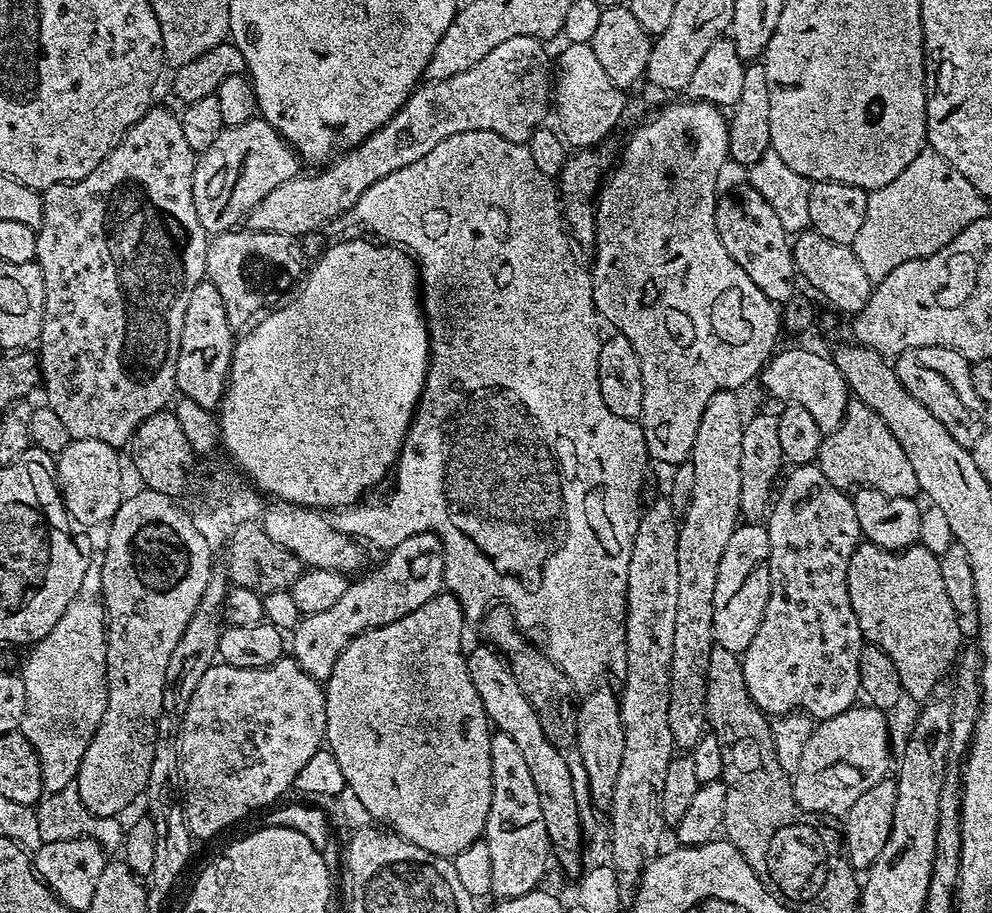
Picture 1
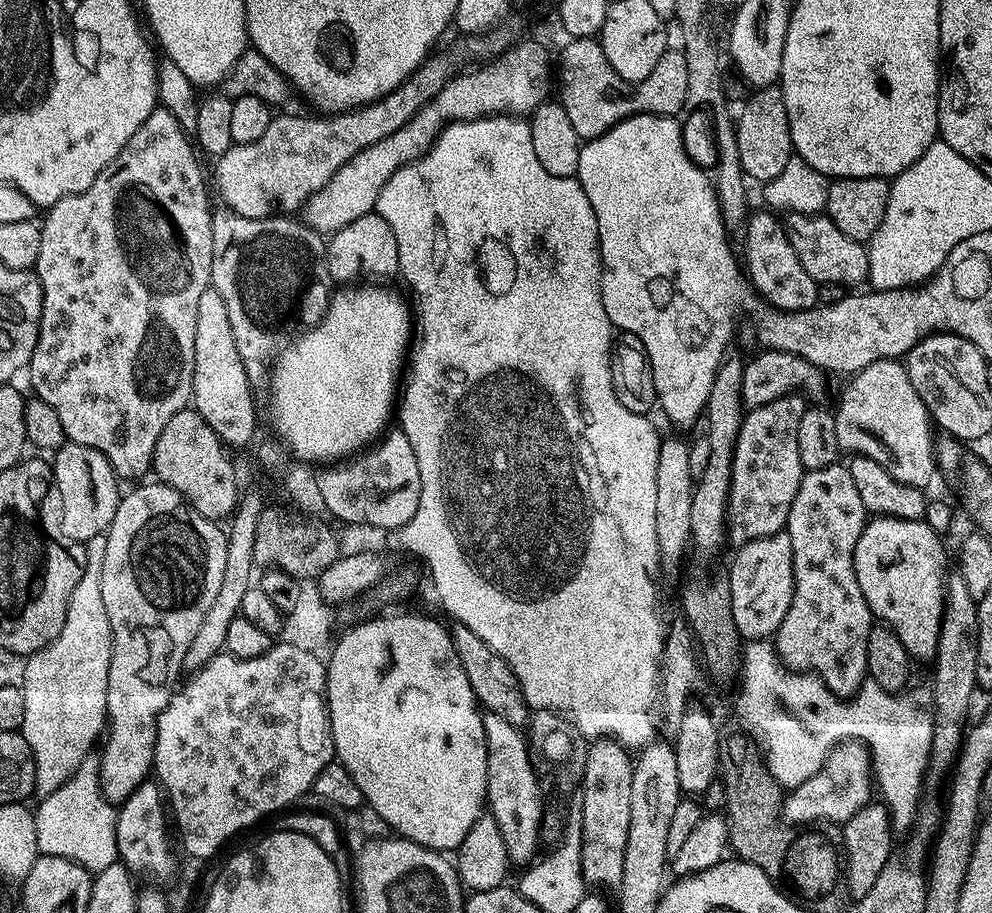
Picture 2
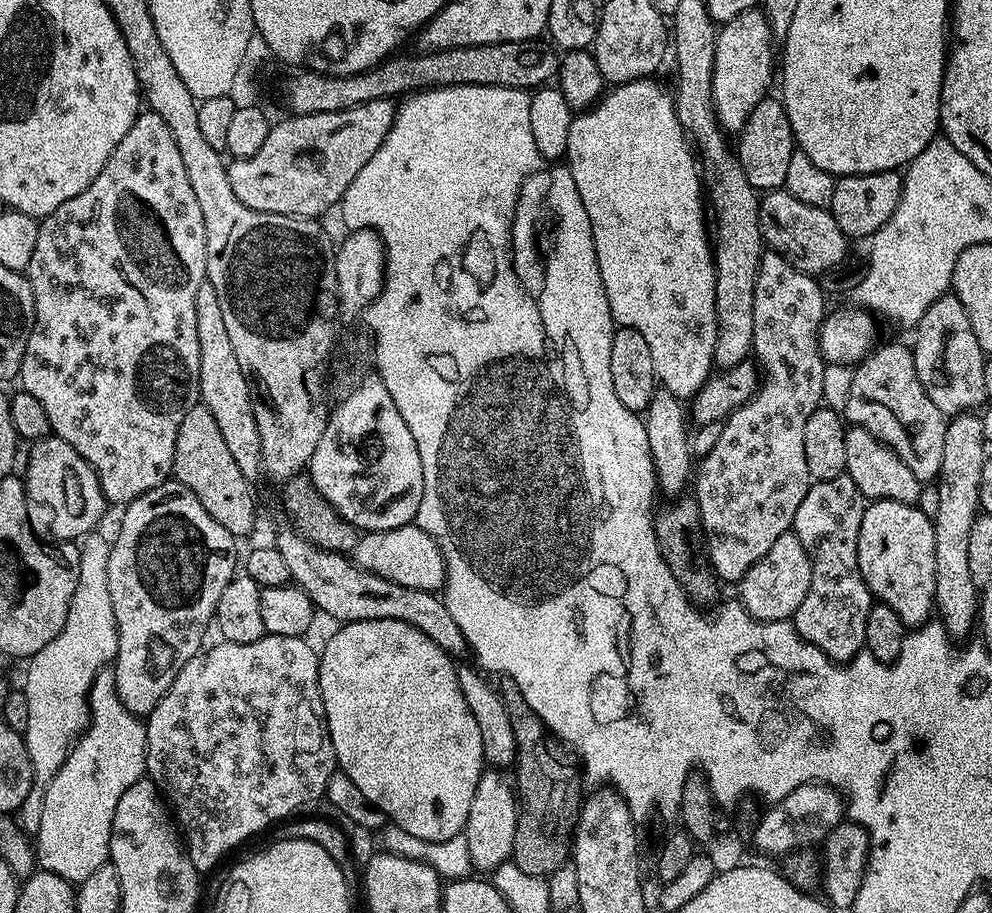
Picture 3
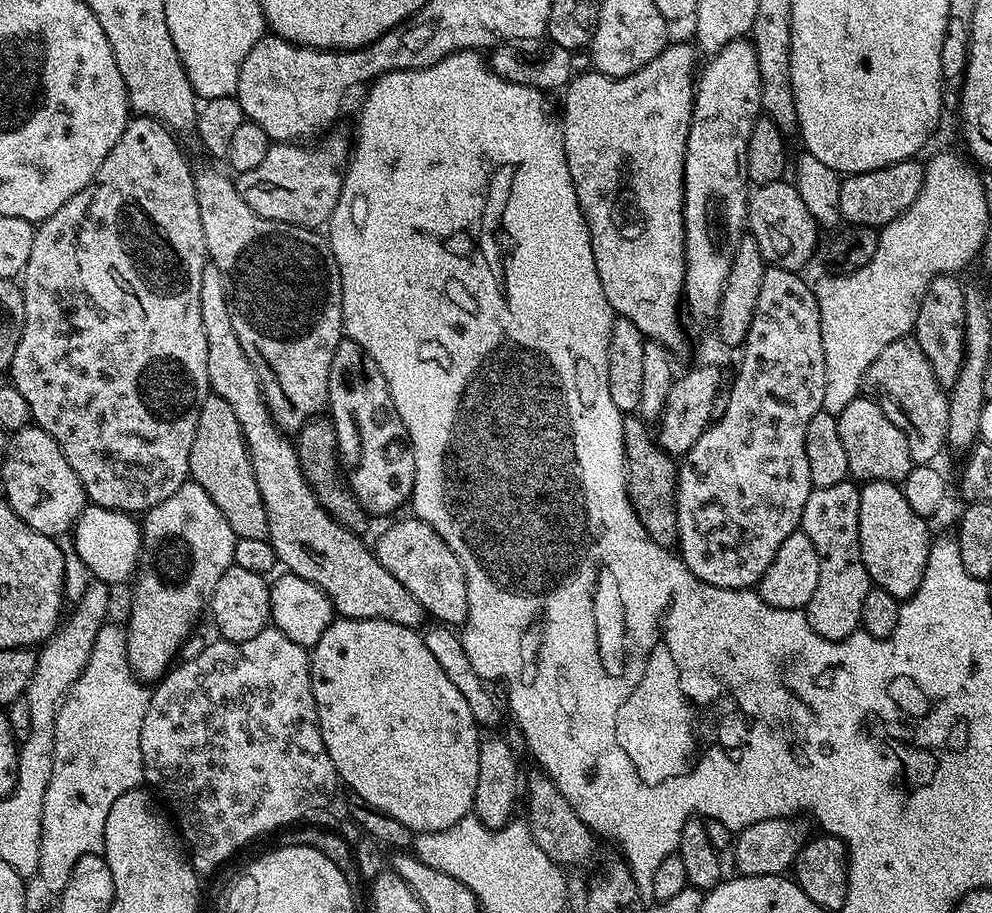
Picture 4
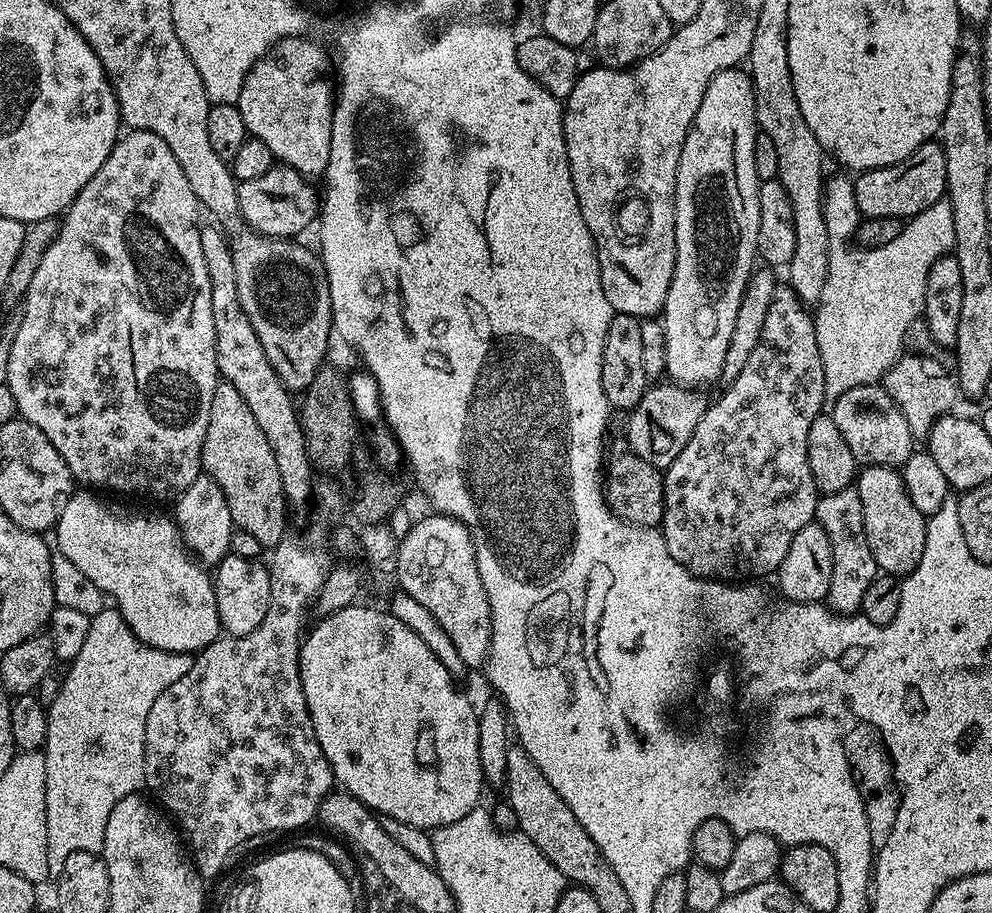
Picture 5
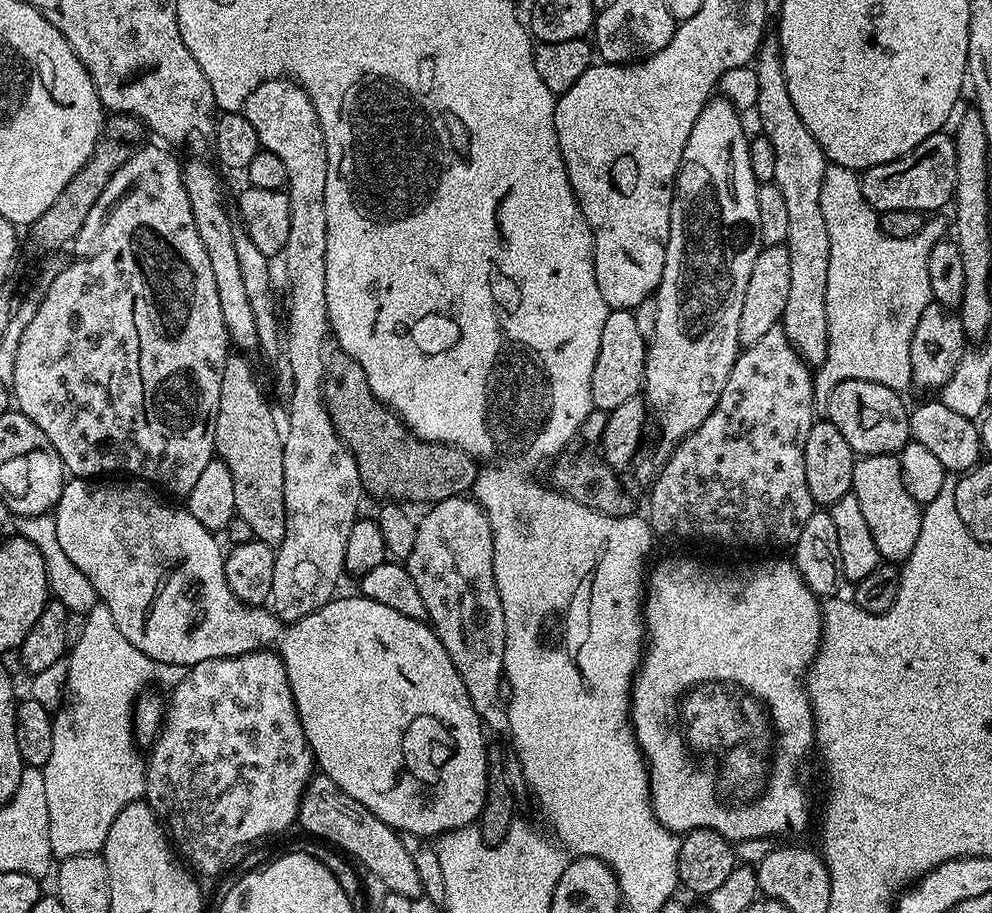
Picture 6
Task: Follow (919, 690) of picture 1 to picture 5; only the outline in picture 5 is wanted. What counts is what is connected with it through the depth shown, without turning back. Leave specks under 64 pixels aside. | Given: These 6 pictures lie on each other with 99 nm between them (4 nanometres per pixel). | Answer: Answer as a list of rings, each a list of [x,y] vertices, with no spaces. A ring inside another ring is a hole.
[[[864,466],[859,469],[854,486],[858,490],[858,498],[862,498],[866,542],[870,542],[870,554],[874,554],[877,569],[897,578],[907,576],[922,558],[928,521],[907,496],[901,473],[894,468]]]

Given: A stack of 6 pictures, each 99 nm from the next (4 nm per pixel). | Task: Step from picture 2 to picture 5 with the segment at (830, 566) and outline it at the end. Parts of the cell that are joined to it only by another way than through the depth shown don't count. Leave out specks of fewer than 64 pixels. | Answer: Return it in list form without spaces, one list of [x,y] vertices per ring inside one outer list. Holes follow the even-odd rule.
[[[855,486],[838,490],[838,494],[821,495],[816,501],[815,523],[820,524],[826,532],[833,558],[826,603],[833,613],[842,616],[859,613],[862,594],[866,594],[866,586],[870,586],[872,579],[878,575],[878,569],[874,562],[874,554],[870,554],[870,542],[866,542],[864,507]]]

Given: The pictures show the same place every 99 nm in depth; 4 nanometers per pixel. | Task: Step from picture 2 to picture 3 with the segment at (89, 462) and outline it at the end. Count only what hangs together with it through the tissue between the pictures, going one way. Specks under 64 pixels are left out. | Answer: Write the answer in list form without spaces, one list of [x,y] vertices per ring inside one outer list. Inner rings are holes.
[[[49,434],[46,438],[35,441],[29,448],[32,449],[28,452],[28,465],[25,466],[24,472],[22,468],[22,479],[29,501],[33,505],[45,504],[48,507],[48,512],[52,515],[52,532],[58,539],[79,541],[99,525],[96,523],[103,518],[104,508],[106,509],[102,486],[95,470],[88,465],[86,458],[82,458],[82,454],[78,454],[78,450],[74,450],[74,446],[70,446],[70,442],[57,436]]]

